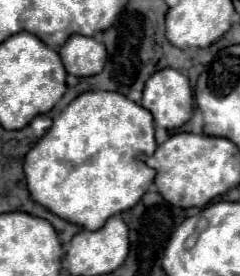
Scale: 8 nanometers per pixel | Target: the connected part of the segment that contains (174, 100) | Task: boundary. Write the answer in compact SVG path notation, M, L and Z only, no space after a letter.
M161 69L149 77L143 89L143 103L155 123L165 129L179 129L189 121L193 109L193 91L189 77L177 69Z

